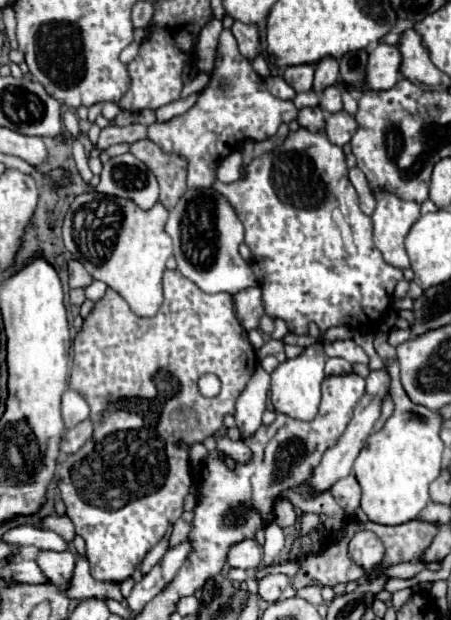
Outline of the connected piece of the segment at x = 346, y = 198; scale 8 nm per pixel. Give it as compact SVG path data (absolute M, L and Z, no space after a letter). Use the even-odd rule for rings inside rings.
M299 127L297 131L291 131L283 145L279 145L277 149L269 151L269 153L263 153L261 157L255 157L249 165L243 165L241 167L241 173L243 177L239 177L237 181L233 183L221 183L219 179L215 179L213 183L213 189L219 191L221 195L225 195L229 199L229 203L235 207L239 219L243 221L245 225L245 243L249 245L251 253L253 253L253 273L257 277L257 281L261 283L261 291L263 291L263 307L265 307L265 313L269 317L281 317L289 331L295 333L295 335L307 335L309 333L309 323L315 323L321 331L329 329L329 327L335 327L335 325L349 325L349 327L367 327L365 331L375 331L375 327L381 325L381 319L385 317L383 311L387 311L389 303L391 303L391 297L393 297L393 289L395 289L395 283L403 279L403 271L385 263L381 251L373 245L373 225L371 225L371 217L363 215L359 211L359 197L357 197L357 191L353 189L349 177L347 177L347 163L345 163L345 155L343 155L343 149L337 147L337 145L331 145L327 141L327 137L323 133L311 133L311 131L305 131L303 127Z

